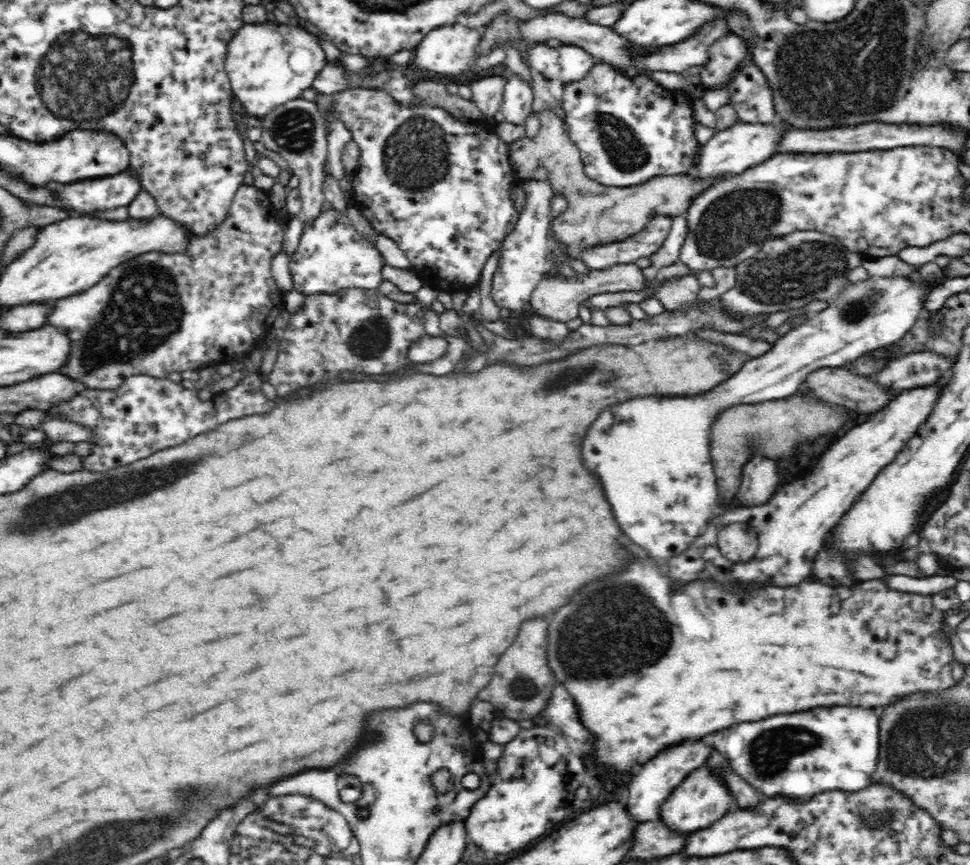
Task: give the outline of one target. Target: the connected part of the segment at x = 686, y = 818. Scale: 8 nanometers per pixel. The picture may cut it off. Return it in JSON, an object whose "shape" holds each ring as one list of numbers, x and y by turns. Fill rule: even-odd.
{"shape":[[700,766,679,782,666,797,661,804,658,819,670,832,684,834,710,826,715,820,724,817,727,811,732,809,732,805,733,801,726,787,719,780,714,779,706,768]]}

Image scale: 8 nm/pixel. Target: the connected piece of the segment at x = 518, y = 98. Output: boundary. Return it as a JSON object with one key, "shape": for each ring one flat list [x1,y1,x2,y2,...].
{"shape":[[512,72,508,78,505,78,500,110,506,121,524,123,531,113,533,92,530,82,524,80,524,76,520,76,518,72]]}

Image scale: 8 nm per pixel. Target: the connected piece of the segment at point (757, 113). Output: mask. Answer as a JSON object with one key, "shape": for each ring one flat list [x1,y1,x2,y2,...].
{"shape":[[740,61,720,87,726,90,727,104,735,110,738,122,762,126,777,122,770,89,764,74,753,61]]}

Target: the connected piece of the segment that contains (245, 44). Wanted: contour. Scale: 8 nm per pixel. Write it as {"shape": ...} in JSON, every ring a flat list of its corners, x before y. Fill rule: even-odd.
{"shape":[[278,22,245,24,229,44,225,71,233,96,242,104,242,112,261,120,275,108,300,97,305,88,310,88,325,60,316,36,302,27]]}

